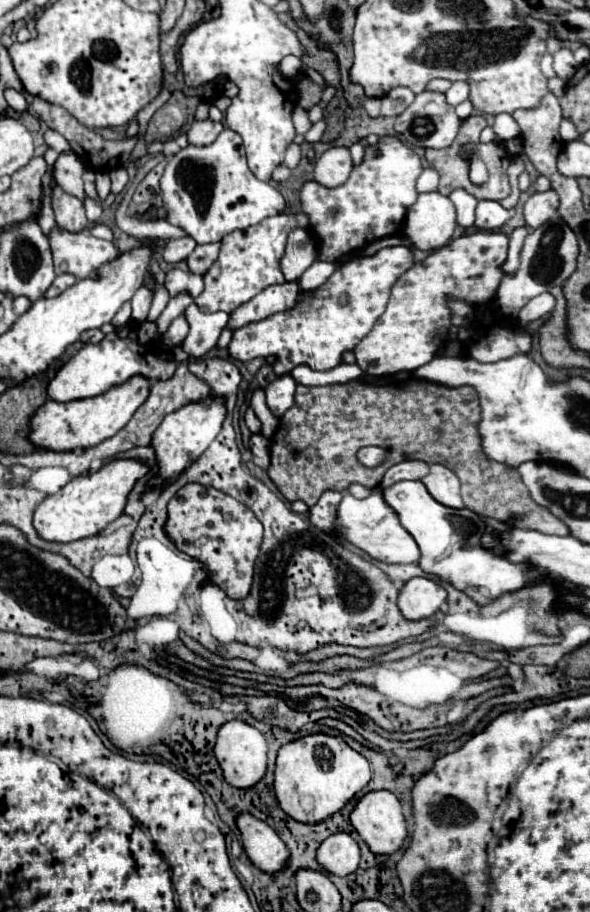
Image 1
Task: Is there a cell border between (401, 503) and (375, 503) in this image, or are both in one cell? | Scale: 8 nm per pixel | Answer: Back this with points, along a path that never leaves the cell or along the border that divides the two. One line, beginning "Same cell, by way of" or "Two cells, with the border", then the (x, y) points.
Two cells, with the border (382, 489), (385, 502), (397, 512), (402, 525), (411, 533), (411, 536), (415, 538), (415, 542), (419, 545), (421, 559), (418, 563)

